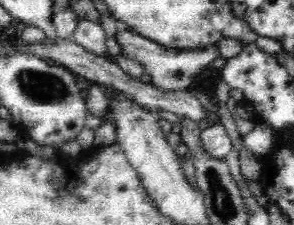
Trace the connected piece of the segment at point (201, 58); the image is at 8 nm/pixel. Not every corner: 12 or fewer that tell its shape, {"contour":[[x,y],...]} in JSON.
{"contour":[[115,22],[118,56],[141,64],[163,93],[191,90],[217,46],[172,50]]}

